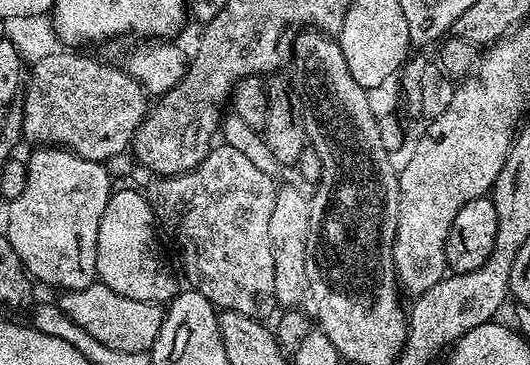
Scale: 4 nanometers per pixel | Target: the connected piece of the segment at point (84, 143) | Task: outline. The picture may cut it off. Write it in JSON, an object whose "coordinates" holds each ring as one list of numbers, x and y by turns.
{"coordinates":[[57,51,52,55,47,55,44,59,31,64,28,69,28,80,24,85,24,125,23,135,27,142,35,141,33,144,38,147,61,147,69,149,70,152,80,155,84,159,92,159,93,161,101,161,105,163,114,155,120,155,127,152,131,148,134,140,134,133,140,127,140,123,146,117,148,112,148,97,141,85,123,71,117,64,101,65,98,61,93,61,90,57,81,57,78,51]]}

